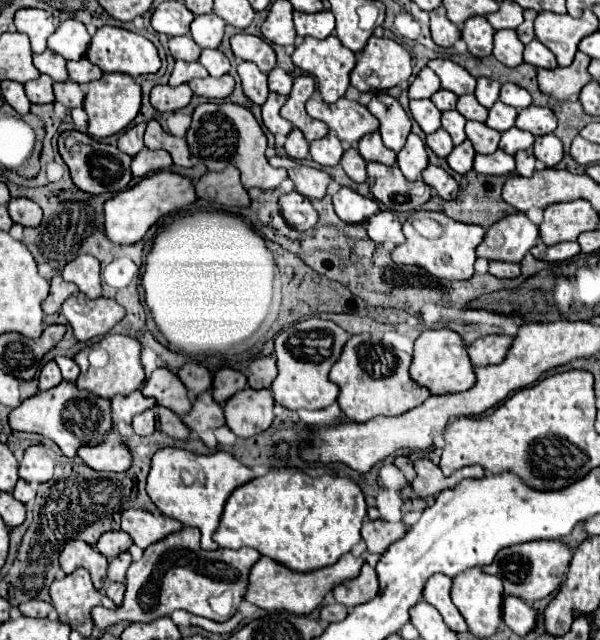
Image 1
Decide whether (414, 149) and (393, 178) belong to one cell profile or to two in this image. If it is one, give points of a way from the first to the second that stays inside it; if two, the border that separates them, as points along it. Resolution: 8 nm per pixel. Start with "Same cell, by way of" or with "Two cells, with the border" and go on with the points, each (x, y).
Two cells, with the border (396, 164), (398, 164), (399, 169), (401, 169), (403, 175), (409, 181), (413, 182), (417, 179), (422, 178)

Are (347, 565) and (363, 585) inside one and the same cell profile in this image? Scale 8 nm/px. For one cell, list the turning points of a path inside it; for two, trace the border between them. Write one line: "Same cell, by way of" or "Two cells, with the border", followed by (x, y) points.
Two cells, with the border (332, 591), (337, 585), (340, 585), (345, 581), (355, 579), (355, 577), (358, 577), (360, 570), (364, 567), (364, 564), (367, 562)

